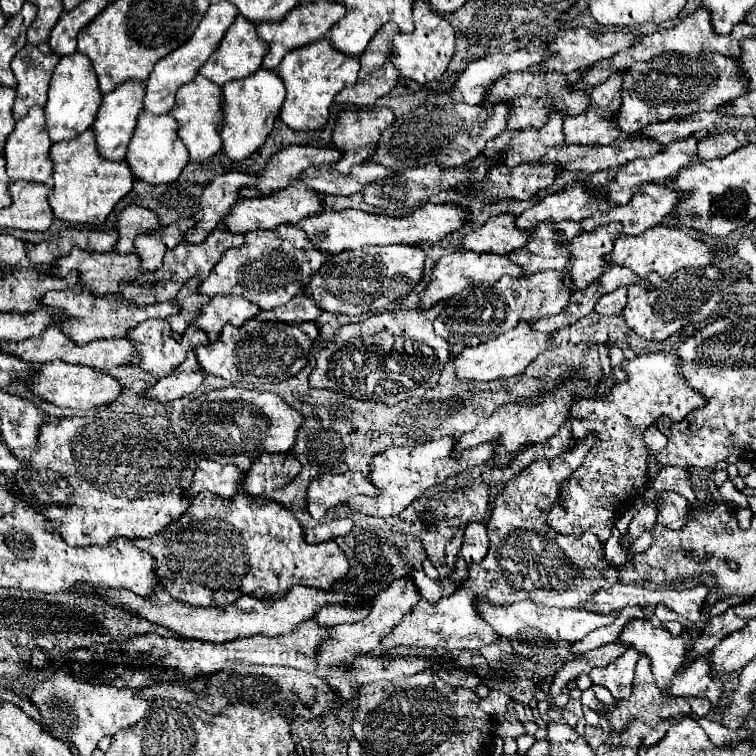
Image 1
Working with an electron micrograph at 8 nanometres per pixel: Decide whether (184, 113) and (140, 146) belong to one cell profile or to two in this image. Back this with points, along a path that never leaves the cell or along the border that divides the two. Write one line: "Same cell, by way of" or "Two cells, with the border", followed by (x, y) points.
Two cells, with the border (170, 113), (179, 124), (178, 136), (180, 137), (180, 140), (184, 142), (184, 144), (188, 147), (189, 157), (191, 161)

